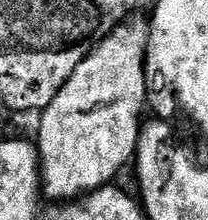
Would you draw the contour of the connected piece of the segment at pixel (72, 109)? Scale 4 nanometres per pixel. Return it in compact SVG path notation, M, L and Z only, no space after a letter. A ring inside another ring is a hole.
M131 17L119 24L111 35L92 49L91 55L81 61L69 77L69 81L57 93L57 97L42 112L37 146L41 160L41 191L48 200L75 201L92 191L108 186L111 179L127 162L136 158L141 136L139 118L149 96L147 78L147 46L151 41L151 29L146 18Z

